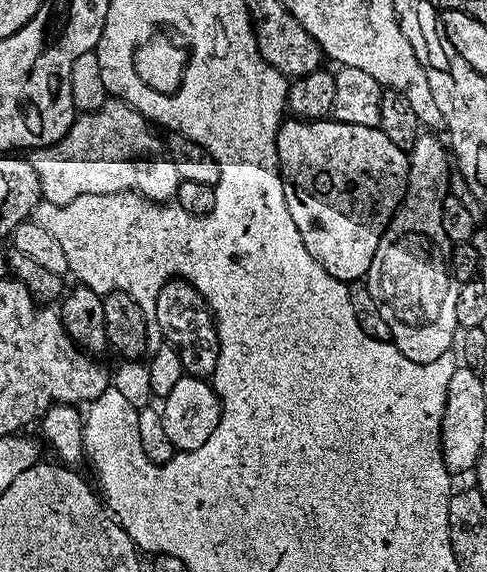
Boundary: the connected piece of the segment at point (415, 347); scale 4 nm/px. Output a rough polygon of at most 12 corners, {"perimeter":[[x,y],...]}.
{"perimeter":[[419,133],[364,284],[408,360],[454,345],[448,150]]}

